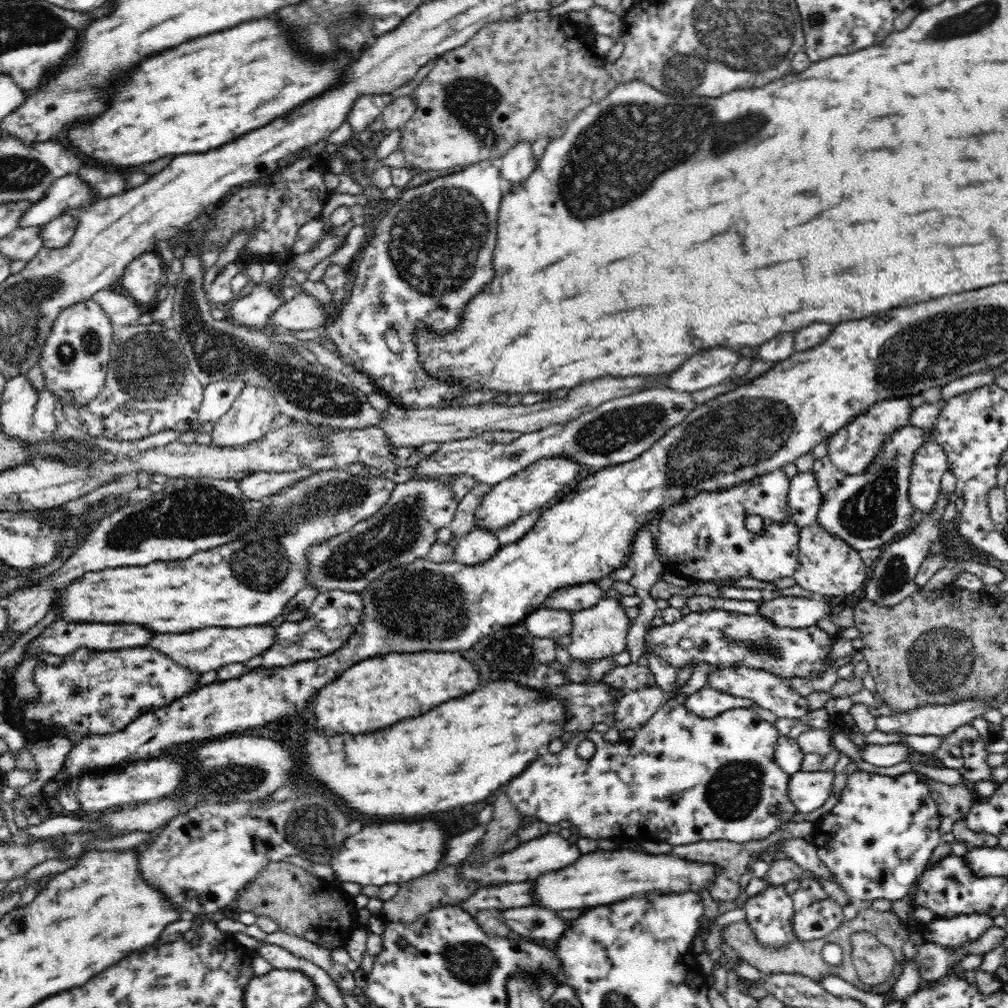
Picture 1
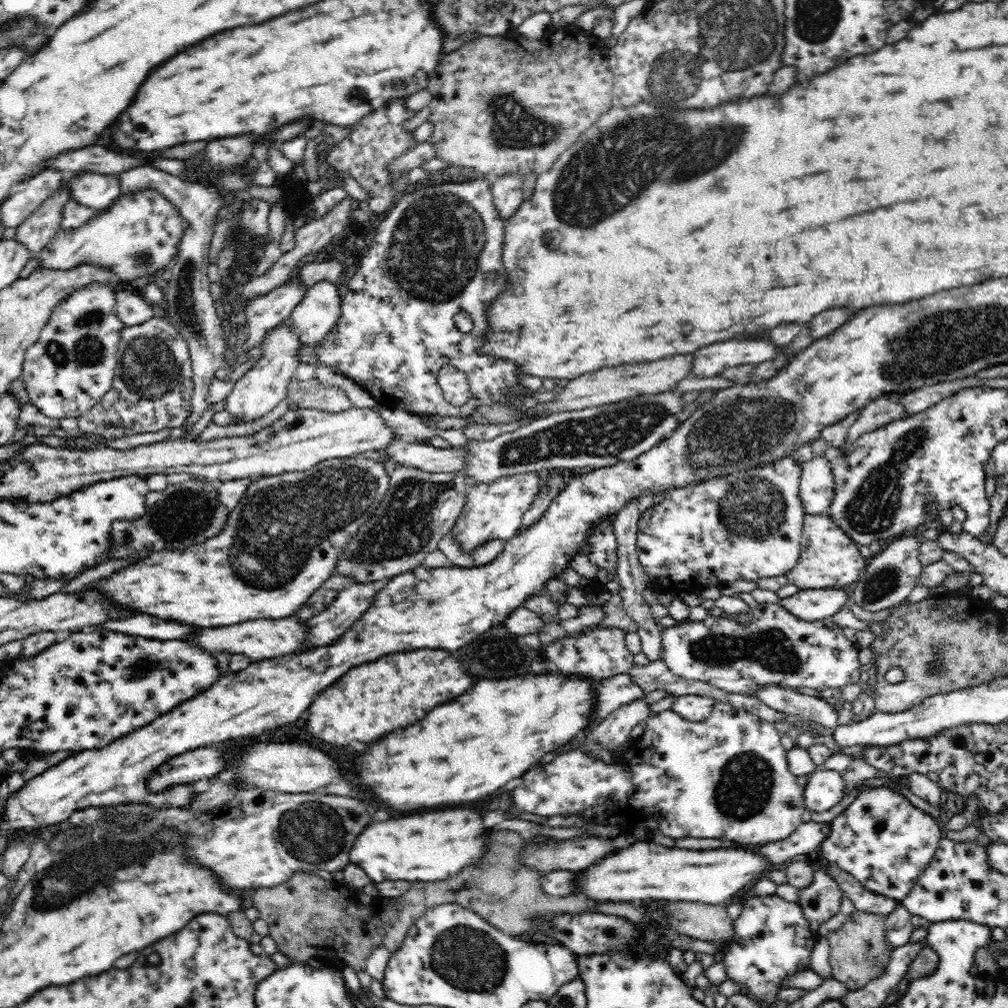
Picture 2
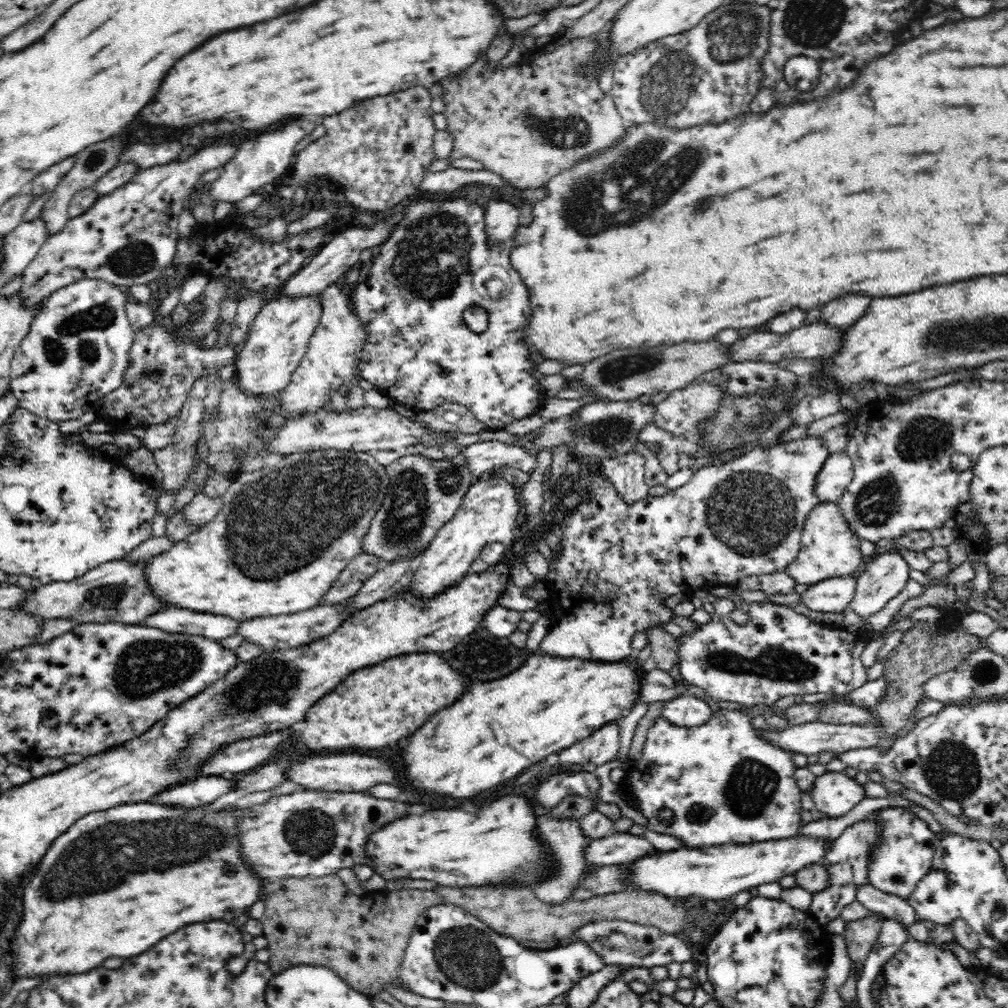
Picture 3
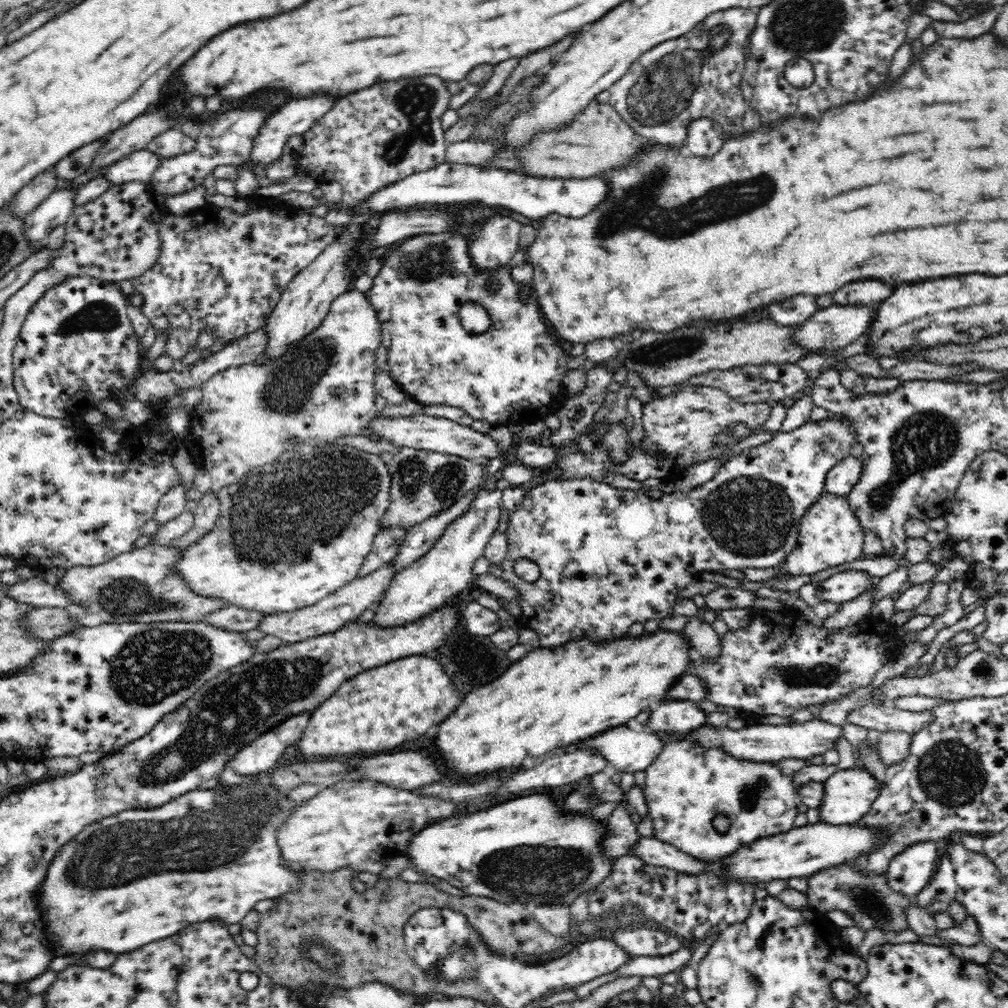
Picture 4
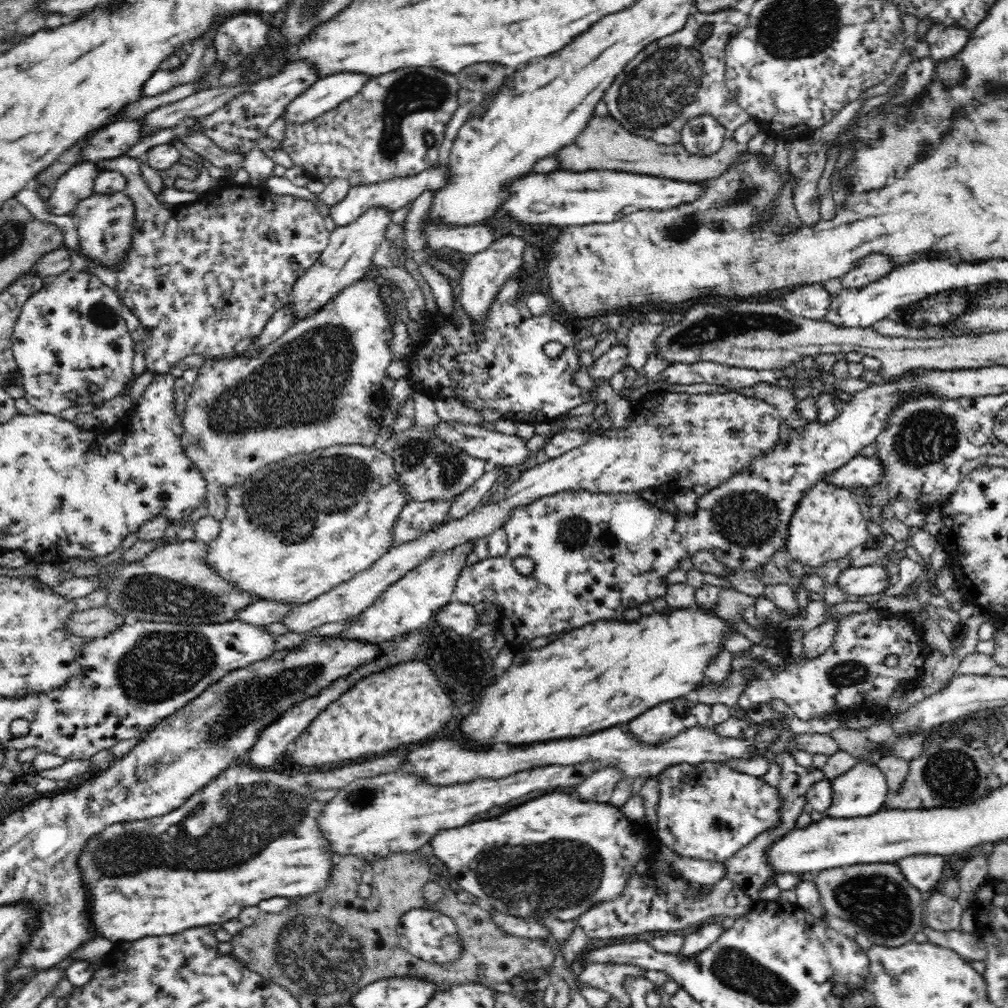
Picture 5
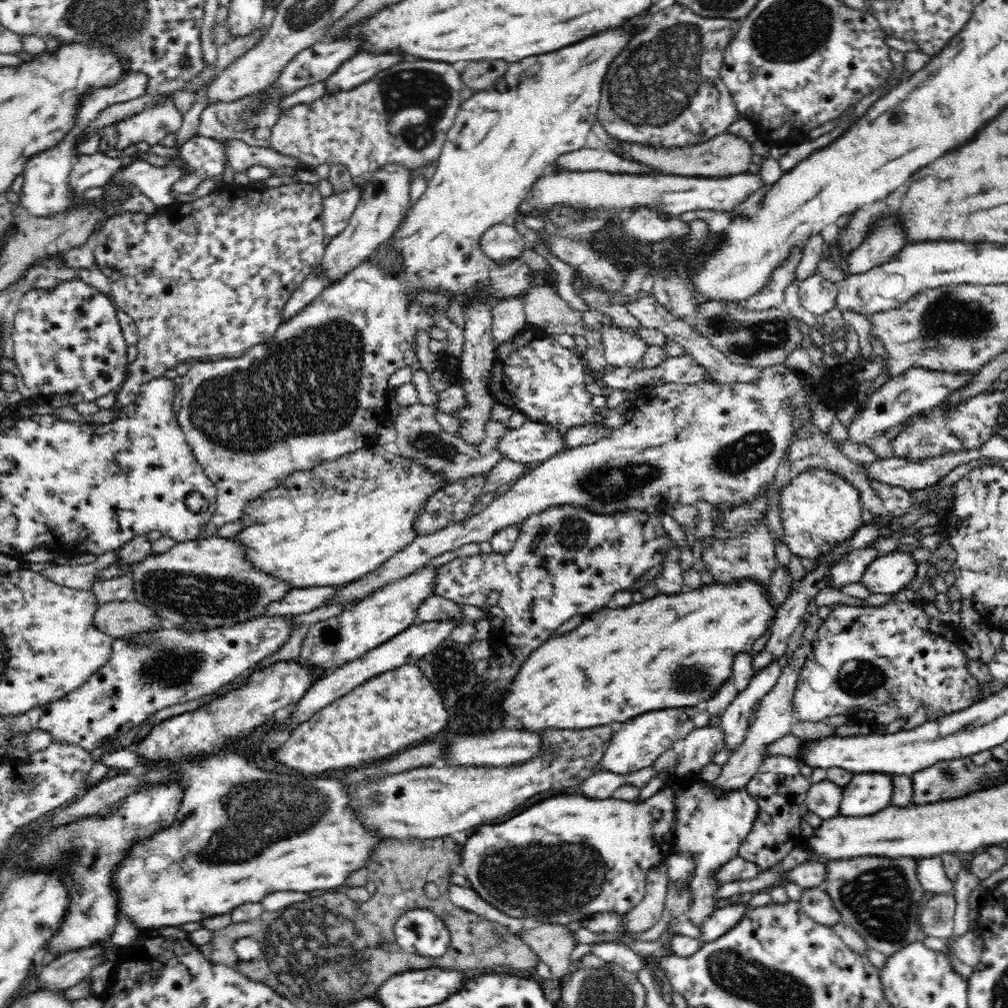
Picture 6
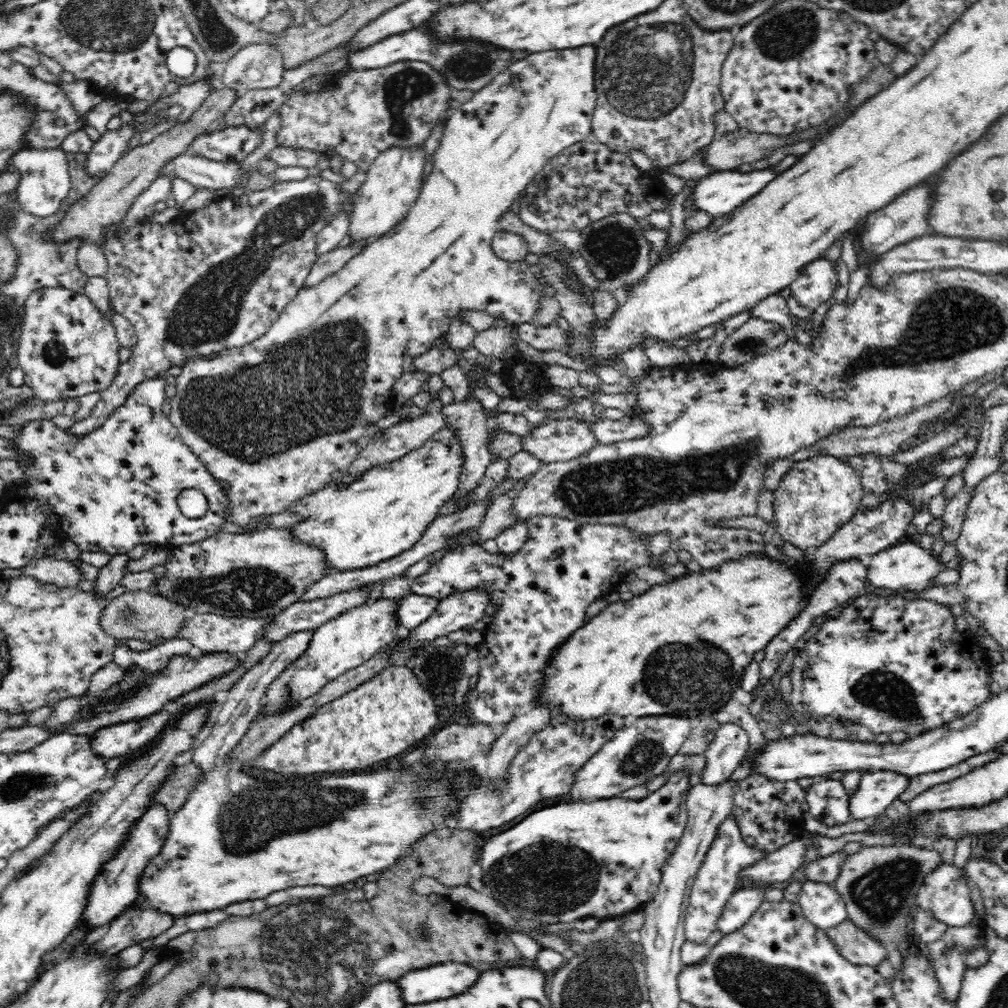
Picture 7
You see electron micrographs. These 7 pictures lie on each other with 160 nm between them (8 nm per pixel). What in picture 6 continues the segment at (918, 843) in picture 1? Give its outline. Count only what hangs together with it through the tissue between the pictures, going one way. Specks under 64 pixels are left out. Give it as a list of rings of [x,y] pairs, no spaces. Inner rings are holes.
[[[940,857],[917,859],[917,877],[925,891],[955,896],[954,880],[947,877]]]

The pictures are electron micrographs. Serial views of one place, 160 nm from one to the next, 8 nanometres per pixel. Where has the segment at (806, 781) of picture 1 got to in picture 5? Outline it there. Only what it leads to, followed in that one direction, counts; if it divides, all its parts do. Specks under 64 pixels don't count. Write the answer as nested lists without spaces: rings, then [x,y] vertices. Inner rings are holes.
[[[857,762],[848,772],[831,780],[833,801],[825,812],[834,818],[870,816],[883,808],[889,786],[876,766]]]

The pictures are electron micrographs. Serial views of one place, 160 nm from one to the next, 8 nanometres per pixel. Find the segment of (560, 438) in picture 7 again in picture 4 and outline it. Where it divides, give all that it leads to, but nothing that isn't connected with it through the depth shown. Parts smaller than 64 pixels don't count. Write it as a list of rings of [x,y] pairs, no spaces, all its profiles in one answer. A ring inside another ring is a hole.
[[[424,413],[410,417],[394,417],[393,419],[382,419],[378,416],[371,422],[371,430],[375,432],[376,437],[380,437],[380,441],[383,439],[389,440],[392,444],[396,444],[399,447],[438,452],[475,462],[488,462],[502,456],[503,465],[507,465],[512,464],[515,458],[513,447],[506,452],[502,452],[499,444],[493,440],[488,432],[479,432],[470,426],[458,424],[453,420],[436,418]]]

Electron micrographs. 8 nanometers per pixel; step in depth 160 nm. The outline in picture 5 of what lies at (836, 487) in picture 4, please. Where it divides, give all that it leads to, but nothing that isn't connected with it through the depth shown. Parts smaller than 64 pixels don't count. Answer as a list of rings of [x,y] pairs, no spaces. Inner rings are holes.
[[[856,456],[845,466],[838,468],[827,476],[830,483],[838,487],[868,487],[880,484],[886,478],[886,469],[878,457]]]

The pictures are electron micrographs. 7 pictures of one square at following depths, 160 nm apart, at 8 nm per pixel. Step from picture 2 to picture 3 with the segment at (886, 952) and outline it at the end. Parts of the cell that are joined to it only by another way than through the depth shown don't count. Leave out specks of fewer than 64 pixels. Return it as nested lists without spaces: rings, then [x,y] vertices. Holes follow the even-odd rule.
[[[868,916],[862,920],[849,922],[842,936],[848,943],[848,953],[852,959],[852,970],[861,972],[868,954],[878,944],[883,922]]]

